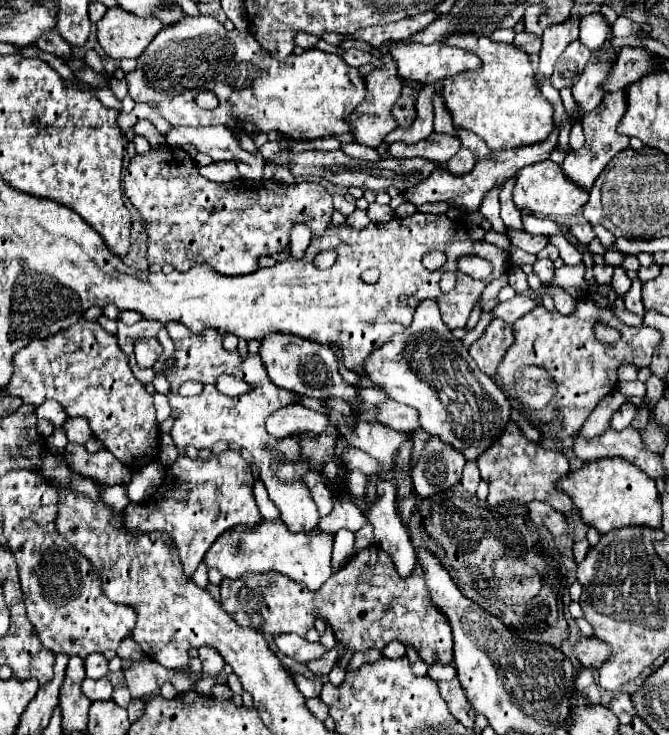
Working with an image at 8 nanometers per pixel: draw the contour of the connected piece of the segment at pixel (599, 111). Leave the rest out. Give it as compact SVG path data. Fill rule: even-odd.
M619 90L619 92L613 92L613 94L605 94L603 96L603 102L589 114L585 114L585 118L581 120L583 124L583 132L585 132L585 146L581 150L575 150L575 152L569 152L567 158L563 160L561 168L565 172L565 176L569 180L573 180L575 184L579 184L581 188L591 188L593 182L597 180L597 176L603 172L603 168L609 164L609 160L619 154L621 150L629 148L629 138L627 136L621 136L617 132L617 124L619 120L623 118L625 114L625 94Z

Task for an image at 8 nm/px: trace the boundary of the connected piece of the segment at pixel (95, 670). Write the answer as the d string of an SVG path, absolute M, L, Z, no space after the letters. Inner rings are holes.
M89 654L85 658L85 672L89 678L103 678L107 676L109 668L107 668L107 658L103 654Z

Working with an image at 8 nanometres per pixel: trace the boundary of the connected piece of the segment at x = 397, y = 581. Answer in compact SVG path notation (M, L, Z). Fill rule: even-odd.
M373 550L377 554L355 554L345 566L341 566L331 580L327 580L317 592L307 590L303 584L293 582L291 578L279 574L279 572L265 572L265 574L243 574L237 580L223 578L219 588L221 588L221 606L225 612L233 616L233 620L239 626L253 626L263 634L283 634L283 632L295 632L301 637L305 637L307 632L313 628L315 622L311 618L323 618L337 640L337 646L331 648L329 652L323 654L323 658L311 660L307 668L315 676L327 676L333 664L339 658L339 648L349 650L349 652L367 652L371 648L383 650L389 642L399 640L405 646L413 646L419 654L419 658L425 664L451 664L453 662L453 634L451 634L451 624L447 618L443 618L443 612L431 602L427 594L427 584L423 578L423 566L419 562L415 564L415 574L411 578L399 578L399 572L395 570L395 564L391 562L389 554L383 554L383 550Z

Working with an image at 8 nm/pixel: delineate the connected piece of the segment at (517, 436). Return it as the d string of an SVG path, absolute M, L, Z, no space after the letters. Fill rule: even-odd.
M515 422L507 424L507 428L499 436L499 440L477 458L477 464L479 464L481 476L485 480L489 480L487 502L491 506L495 506L499 502L507 502L507 500L511 500L515 504L527 504L531 500L541 500L541 502L555 506L555 510L559 510L563 514L569 514L573 510L571 496L557 490L557 482L561 478L565 478L569 472L569 460L561 452L547 450L547 448L527 440Z

